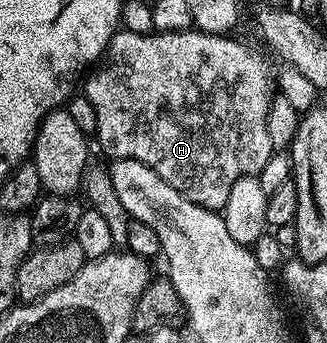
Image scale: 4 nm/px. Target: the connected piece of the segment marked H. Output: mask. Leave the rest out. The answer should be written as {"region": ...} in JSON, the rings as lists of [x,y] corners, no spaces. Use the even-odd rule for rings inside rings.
{"region":[[[122,28],[106,47],[106,53],[94,72],[95,74],[86,82],[84,93],[88,100],[92,100],[92,108],[96,108],[96,126],[98,128],[96,141],[102,145],[103,152],[108,156],[107,159],[131,158],[140,160],[140,164],[148,164],[148,168],[152,168],[156,172],[156,176],[160,176],[168,184],[172,184],[172,188],[176,188],[176,192],[180,192],[188,200],[200,204],[205,210],[221,211],[225,201],[228,200],[228,192],[232,188],[232,184],[242,177],[258,176],[264,166],[268,164],[271,155],[275,153],[272,143],[268,141],[268,108],[270,101],[276,97],[275,75],[270,75],[269,64],[252,47],[237,42],[234,36],[206,34],[203,30],[193,28],[171,34],[153,32],[140,35]]]}

